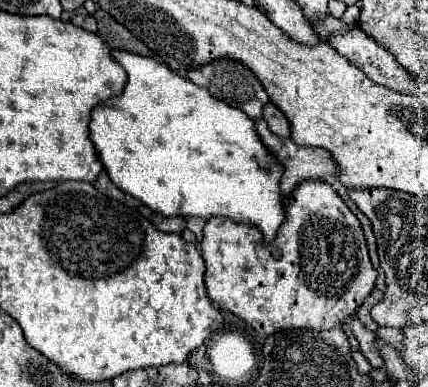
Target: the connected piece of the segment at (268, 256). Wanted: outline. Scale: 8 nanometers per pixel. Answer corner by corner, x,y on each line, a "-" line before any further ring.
305,181
287,199
287,217
275,241
267,245
261,245
259,231
249,225
235,225
227,221
227,217
211,217
203,227
201,255
207,267
205,287
211,301
243,319
261,335
273,335
283,329
333,329
355,315
365,297
373,291
377,279
359,219
349,211
345,201
321,181

